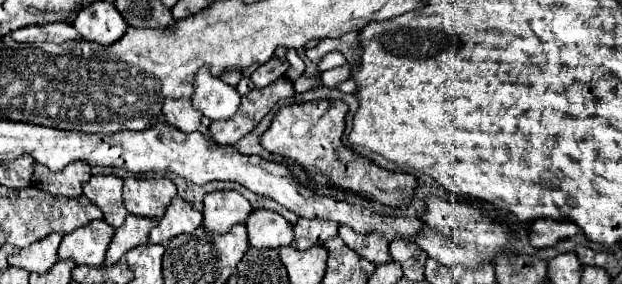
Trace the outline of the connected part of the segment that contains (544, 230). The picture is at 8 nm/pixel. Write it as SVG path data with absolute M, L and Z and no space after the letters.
M536 219L530 227L530 243L536 249L544 249L544 247L552 247L562 239L568 239L572 235L578 233L578 227L574 223L570 223L568 219L556 221L556 219Z

